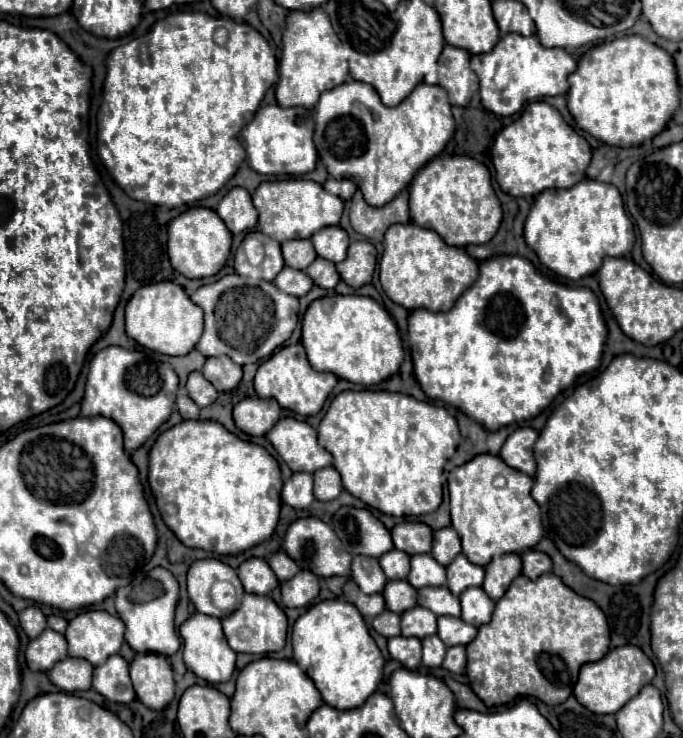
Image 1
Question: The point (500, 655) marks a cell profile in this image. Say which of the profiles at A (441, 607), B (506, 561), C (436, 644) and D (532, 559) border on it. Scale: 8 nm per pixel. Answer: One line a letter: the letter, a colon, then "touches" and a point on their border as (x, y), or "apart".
A: apart
B: touches (508, 587)
C: apart
D: touches (536, 577)

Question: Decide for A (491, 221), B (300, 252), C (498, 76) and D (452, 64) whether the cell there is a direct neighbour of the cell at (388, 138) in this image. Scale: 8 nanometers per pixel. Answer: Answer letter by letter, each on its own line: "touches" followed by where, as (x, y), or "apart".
A: touches (421, 168)
B: apart
C: apart
D: touches (445, 91)

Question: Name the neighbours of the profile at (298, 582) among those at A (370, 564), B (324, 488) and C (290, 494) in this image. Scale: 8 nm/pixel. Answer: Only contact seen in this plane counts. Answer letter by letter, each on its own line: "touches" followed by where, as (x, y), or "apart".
A: apart
B: apart
C: apart

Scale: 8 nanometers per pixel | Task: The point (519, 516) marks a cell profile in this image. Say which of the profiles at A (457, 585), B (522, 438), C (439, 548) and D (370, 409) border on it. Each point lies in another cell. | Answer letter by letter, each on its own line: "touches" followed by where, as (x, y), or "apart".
A: touches (470, 560)
B: touches (513, 468)
C: touches (458, 536)
D: touches (444, 480)

